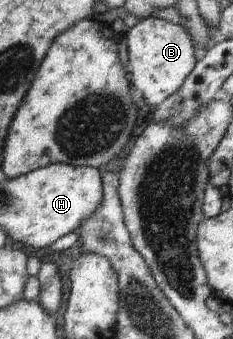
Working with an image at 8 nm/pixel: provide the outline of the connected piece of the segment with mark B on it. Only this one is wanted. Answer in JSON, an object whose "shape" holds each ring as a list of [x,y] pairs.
{"shape":[[[152,17],[129,23],[125,32],[129,82],[142,91],[150,105],[158,105],[177,92],[192,73],[197,62],[194,58],[193,39],[181,25]]]}

